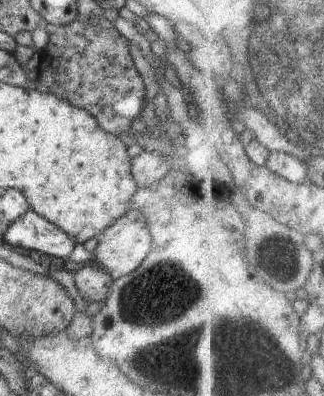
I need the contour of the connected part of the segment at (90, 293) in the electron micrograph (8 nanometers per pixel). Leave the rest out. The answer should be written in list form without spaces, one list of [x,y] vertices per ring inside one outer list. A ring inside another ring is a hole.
[[[87,262],[73,273],[75,286],[85,301],[104,303],[110,295],[113,277],[96,263]]]

